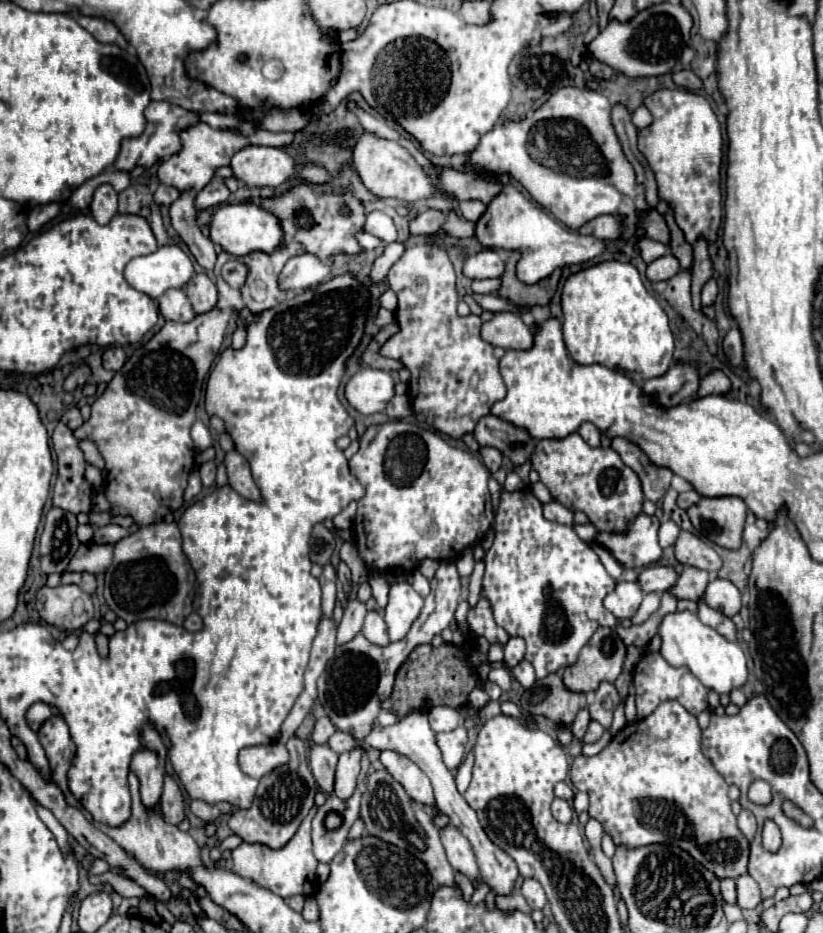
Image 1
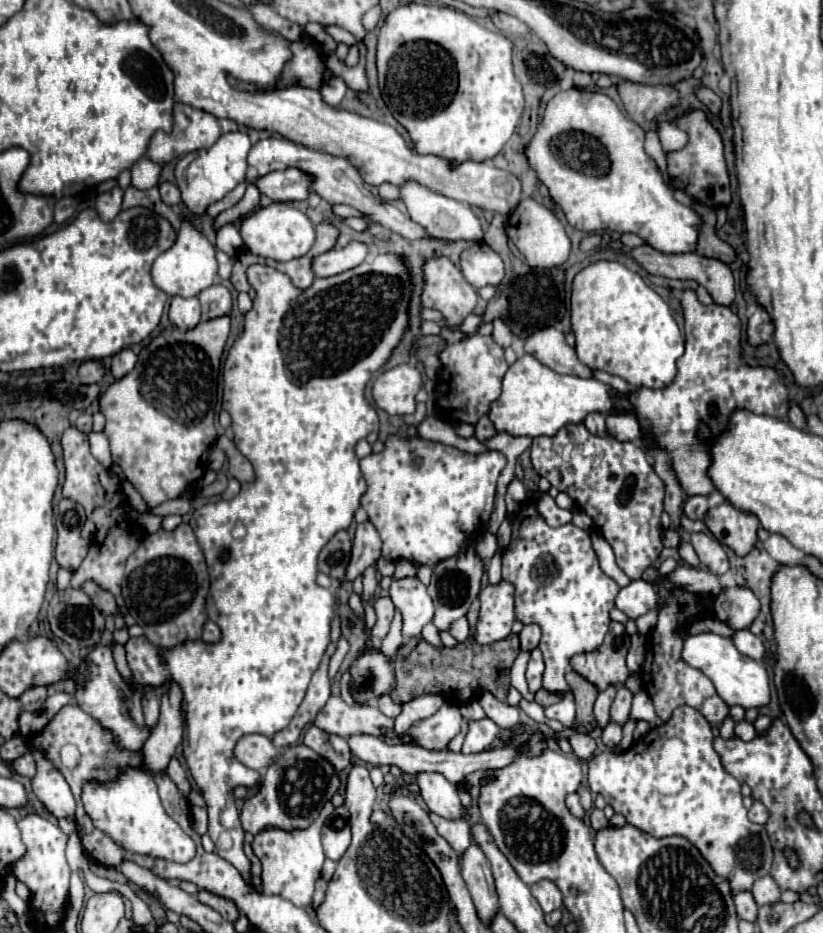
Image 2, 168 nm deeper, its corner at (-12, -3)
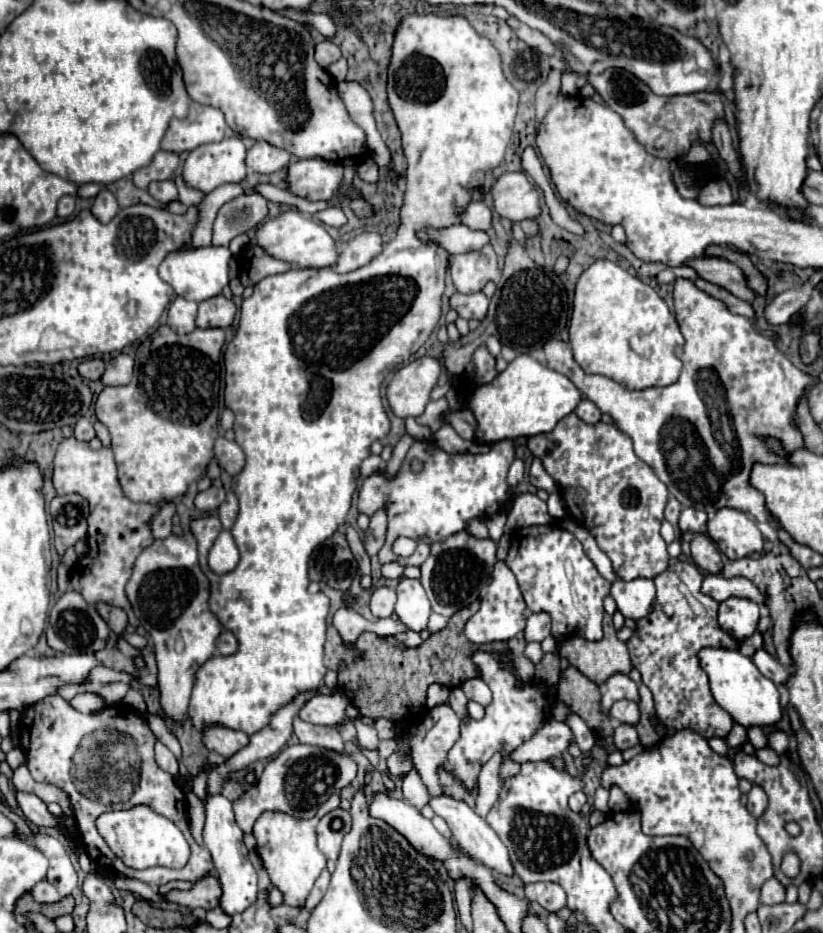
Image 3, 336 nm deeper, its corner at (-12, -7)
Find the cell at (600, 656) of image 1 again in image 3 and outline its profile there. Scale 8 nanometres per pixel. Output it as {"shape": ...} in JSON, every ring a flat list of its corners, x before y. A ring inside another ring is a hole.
{"shape":[[605,616,603,632,605,636,599,642,587,642,585,638,571,636,561,646,561,656,597,686,601,686,613,674,629,674,633,668,629,650,617,638,611,616]]}

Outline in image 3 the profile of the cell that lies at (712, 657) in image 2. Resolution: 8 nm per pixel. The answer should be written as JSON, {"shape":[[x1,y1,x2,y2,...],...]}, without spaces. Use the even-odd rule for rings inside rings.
{"shape":[[701,648,699,664,707,672,711,682,711,692,715,702,723,706,731,714,731,718,749,728,749,726,771,726,781,718,781,704,779,704,779,692,773,680,765,678,757,666,751,662,751,658,743,656,739,650,729,648]]}

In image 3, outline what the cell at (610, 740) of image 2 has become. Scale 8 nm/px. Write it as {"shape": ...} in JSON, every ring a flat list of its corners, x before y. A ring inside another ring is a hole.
{"shape":[[619,724,615,728,615,734,613,734,613,744,617,746,617,750,627,750,631,746,635,746,639,742,637,738,637,732,635,732,635,726,631,724]]}

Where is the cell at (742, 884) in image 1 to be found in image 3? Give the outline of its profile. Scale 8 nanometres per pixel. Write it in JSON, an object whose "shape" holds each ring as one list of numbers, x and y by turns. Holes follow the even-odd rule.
{"shape":[[777,878,767,880,761,886,761,904,781,904,785,902,785,888]]}

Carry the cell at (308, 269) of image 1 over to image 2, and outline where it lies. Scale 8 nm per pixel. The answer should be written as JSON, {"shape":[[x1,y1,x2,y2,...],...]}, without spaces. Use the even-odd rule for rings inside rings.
{"shape":[[355,240,349,242,341,250,329,250,313,260,315,276,327,278,327,276,335,276,335,274,341,274,345,270,351,270,351,268,359,266,367,258,367,254,369,254,367,244,355,242]]}

